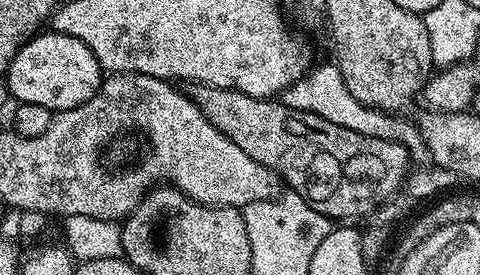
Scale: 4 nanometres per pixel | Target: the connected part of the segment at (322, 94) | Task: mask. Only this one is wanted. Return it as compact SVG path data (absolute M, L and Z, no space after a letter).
M333 63L312 68L306 77L295 83L293 87L286 89L281 95L281 101L293 109L319 114L327 121L341 125L341 127L347 127L347 129L357 131L357 133L399 143L409 150L411 162L416 166L429 167L434 164L432 152L418 124L401 119L402 116L384 114L378 109L371 109L366 105L357 103L357 99L353 98L345 86L344 76L341 75L339 67Z

